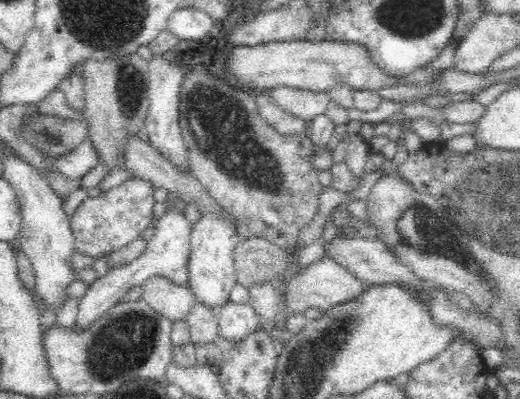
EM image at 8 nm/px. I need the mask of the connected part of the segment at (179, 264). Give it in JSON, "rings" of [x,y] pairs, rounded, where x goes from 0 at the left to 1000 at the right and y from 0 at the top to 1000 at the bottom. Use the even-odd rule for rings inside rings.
{"rings":[[[323,479],[315,516],[323,511],[323,524],[302,549],[302,566],[296,569],[296,584],[288,602],[281,604],[281,627],[252,657],[213,672],[196,697],[187,697],[152,744],[152,769],[148,769],[148,794],[133,827],[154,832],[167,825],[167,817],[179,805],[187,805],[198,784],[221,759],[229,759],[244,729],[256,714],[275,714],[285,699],[298,692],[310,692],[325,704],[360,717],[365,724],[363,704],[363,642],[365,642],[365,589],[369,569],[356,544],[356,524],[344,524],[344,511],[356,506],[346,479]]]}

